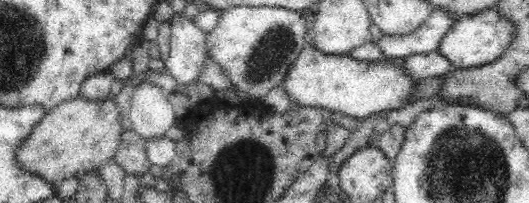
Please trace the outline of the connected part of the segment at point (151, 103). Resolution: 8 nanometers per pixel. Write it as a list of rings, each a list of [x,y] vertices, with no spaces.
[[[144,79],[135,87],[129,116],[132,130],[143,140],[164,137],[178,122],[169,99],[170,95],[148,79]]]

